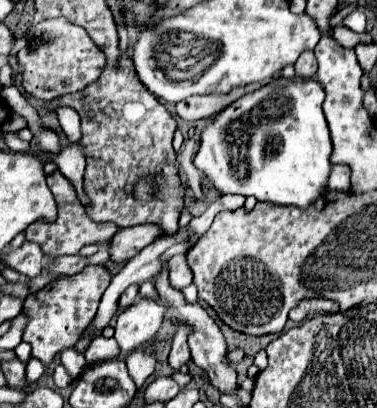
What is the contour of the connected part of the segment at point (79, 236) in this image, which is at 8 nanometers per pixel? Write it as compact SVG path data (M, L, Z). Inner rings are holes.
M56 168L52 174L46 176L48 186L56 198L58 204L58 216L54 222L44 222L44 220L36 220L34 224L30 224L26 228L26 240L36 242L42 246L44 254L48 256L64 256L64 254L78 254L78 250L86 244L110 244L110 240L114 238L114 234L120 230L116 224L106 222L106 224L98 224L94 220L90 220L84 212L84 206L76 194L74 184Z

